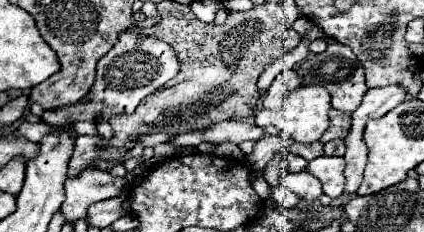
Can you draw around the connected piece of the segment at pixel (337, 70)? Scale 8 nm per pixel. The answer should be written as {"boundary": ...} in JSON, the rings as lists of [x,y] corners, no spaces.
{"boundary":[[[331,42],[327,46],[327,50],[321,54],[309,54],[301,62],[301,68],[297,70],[297,74],[301,76],[301,84],[305,84],[305,86],[319,84],[319,86],[327,88],[327,92],[333,98],[333,108],[343,110],[343,112],[353,112],[361,104],[363,94],[367,92],[363,66],[359,64],[353,50],[345,48],[345,44],[339,44],[339,42]]]}

